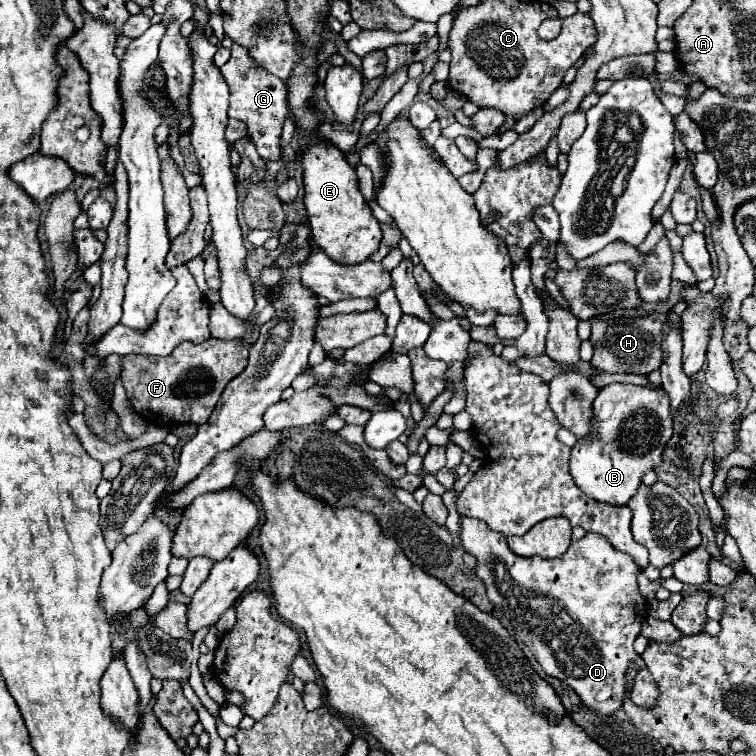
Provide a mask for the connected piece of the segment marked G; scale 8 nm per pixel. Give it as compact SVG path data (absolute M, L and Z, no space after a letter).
M232 46L230 60L220 68L228 88L230 88L230 108L228 116L242 120L248 124L248 136L256 144L256 150L262 158L278 160L280 158L280 132L282 122L288 116L286 108L286 84L280 78L274 78L272 74L266 74L256 62L250 62L246 50L242 46Z

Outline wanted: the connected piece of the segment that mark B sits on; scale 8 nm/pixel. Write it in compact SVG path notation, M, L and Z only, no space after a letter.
M608 384L594 400L594 426L590 438L576 442L570 458L570 474L590 498L610 506L624 506L636 494L646 470L662 462L662 452L672 436L670 400L664 390Z

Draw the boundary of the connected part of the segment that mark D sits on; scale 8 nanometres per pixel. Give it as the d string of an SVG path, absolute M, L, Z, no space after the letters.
M462 518L462 534L460 540L466 552L472 552L478 558L476 574L484 580L488 590L488 600L512 622L520 640L530 648L540 666L548 676L554 676L566 682L590 710L598 710L600 714L612 714L622 706L626 692L626 668L628 664L638 666L638 676L634 680L634 688L630 698L636 706L650 710L660 690L650 676L644 660L634 650L634 640L640 634L642 622L648 618L648 602L642 598L638 590L638 566L628 554L622 554L606 542L600 534L588 532L584 538L572 542L572 546L556 560L546 560L538 556L518 556L508 548L508 542L502 534L492 532L484 522L474 518Z

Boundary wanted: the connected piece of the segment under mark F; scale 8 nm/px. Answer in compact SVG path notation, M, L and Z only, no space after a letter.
M210 338L204 344L190 344L182 342L174 348L170 356L140 356L140 354L128 354L122 356L122 382L128 394L130 404L138 414L142 414L146 420L162 420L162 422L206 422L206 418L212 414L222 390L226 384L244 372L248 364L248 348L240 344L238 340L218 340Z

